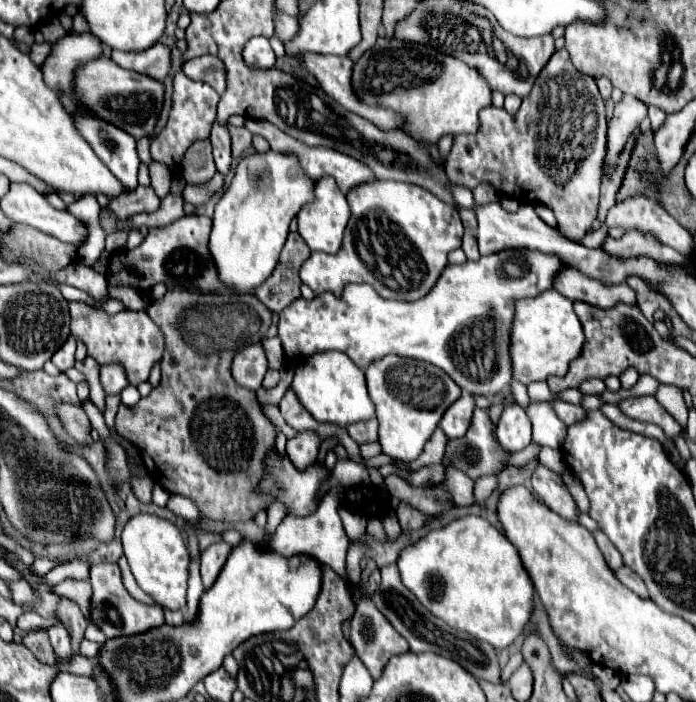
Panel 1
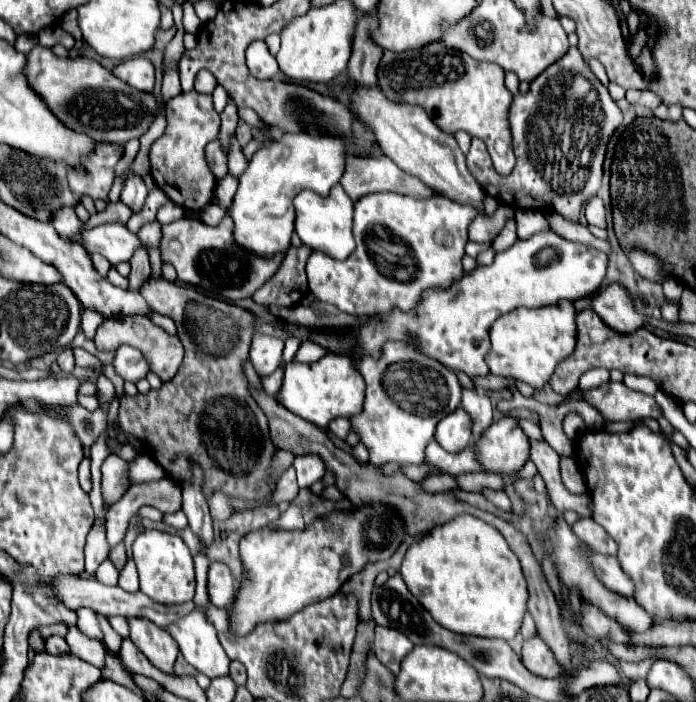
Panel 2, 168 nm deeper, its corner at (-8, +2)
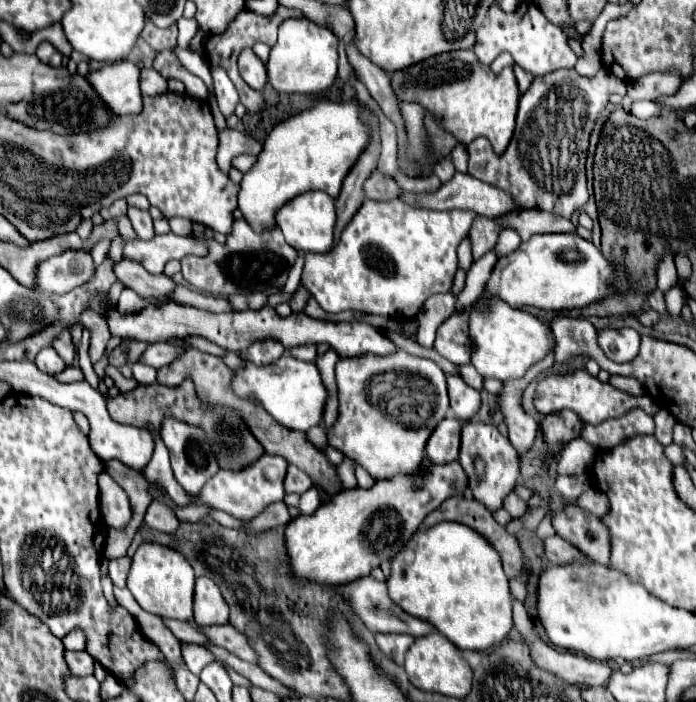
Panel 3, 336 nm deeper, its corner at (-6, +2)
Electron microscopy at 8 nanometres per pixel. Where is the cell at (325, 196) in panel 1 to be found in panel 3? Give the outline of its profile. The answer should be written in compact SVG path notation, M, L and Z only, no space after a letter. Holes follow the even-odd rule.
M320 190L304 192L278 210L276 224L284 232L284 238L292 248L302 252L328 252L334 248L334 226L336 226L334 198Z

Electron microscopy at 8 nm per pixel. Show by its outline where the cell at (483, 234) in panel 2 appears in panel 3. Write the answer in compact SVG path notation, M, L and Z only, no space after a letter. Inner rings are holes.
M466 236L466 238L460 242L460 246L458 246L458 264L460 264L460 268L464 268L464 270L468 270L470 264L472 264L470 238L468 238L468 236Z

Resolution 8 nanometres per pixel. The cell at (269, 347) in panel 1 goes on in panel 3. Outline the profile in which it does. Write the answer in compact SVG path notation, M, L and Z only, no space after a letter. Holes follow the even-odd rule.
M306 344L306 346L296 346L288 350L290 356L300 358L300 360L316 360L316 346L314 344Z

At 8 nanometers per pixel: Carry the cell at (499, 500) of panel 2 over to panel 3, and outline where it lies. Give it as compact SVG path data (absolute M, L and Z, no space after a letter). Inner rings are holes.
M514 492L510 494L510 496L506 496L506 504L504 504L504 510L508 510L510 512L510 516L522 516L526 510L528 510L528 506L526 506L526 502L524 500L520 500Z

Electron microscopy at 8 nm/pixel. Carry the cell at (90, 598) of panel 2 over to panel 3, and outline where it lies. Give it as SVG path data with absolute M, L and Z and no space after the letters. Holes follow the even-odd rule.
M190 620L190 624L194 628L198 628L213 645L226 648L234 656L238 656L242 660L248 660L248 662L258 666L258 654L254 654L254 648L246 640L246 634L238 632L232 624L216 624L212 628L202 628L200 624L196 624L196 620Z

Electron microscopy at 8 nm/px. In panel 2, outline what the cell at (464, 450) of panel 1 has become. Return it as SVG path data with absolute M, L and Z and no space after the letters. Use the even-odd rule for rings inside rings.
M462 388L460 406L470 414L470 418L472 418L472 434L474 434L474 440L478 440L480 432L484 432L484 428L488 428L488 424L492 424L490 398L486 394L476 392L476 390Z

